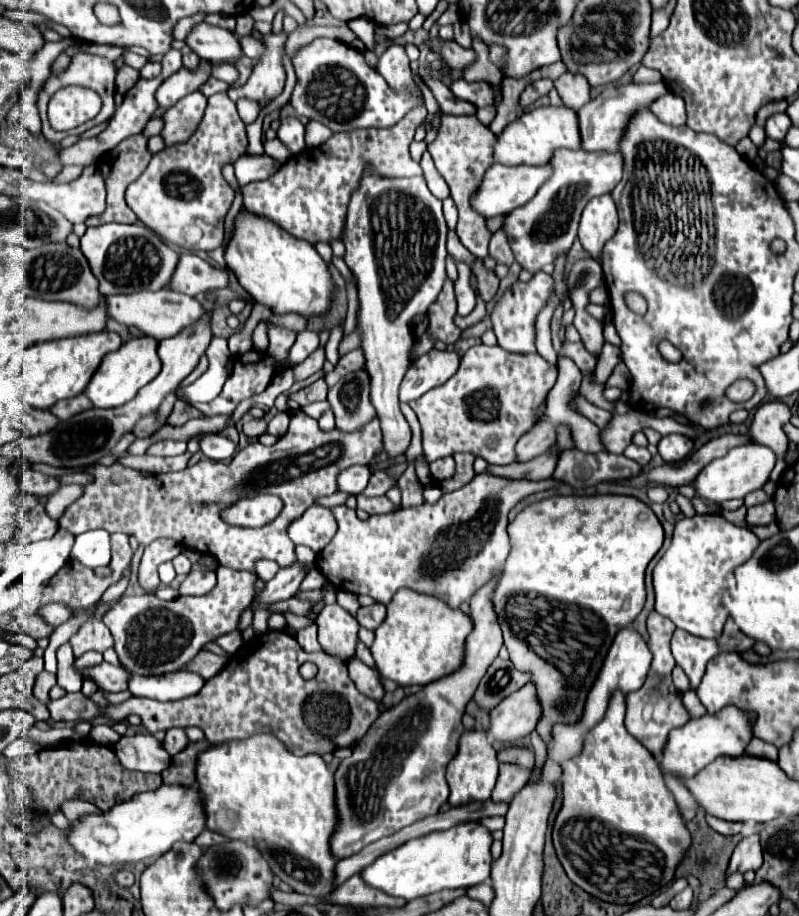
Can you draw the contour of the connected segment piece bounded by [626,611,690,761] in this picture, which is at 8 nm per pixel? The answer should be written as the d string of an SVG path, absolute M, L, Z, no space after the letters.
M650 611L646 619L646 631L648 631L648 649L652 651L654 659L648 671L646 683L636 691L626 695L626 729L660 761L664 745L668 743L668 733L676 727L682 727L690 713L682 705L682 693L672 685L672 669L674 669L674 657L670 653L670 637L674 633L676 625L668 617L662 617L656 611Z

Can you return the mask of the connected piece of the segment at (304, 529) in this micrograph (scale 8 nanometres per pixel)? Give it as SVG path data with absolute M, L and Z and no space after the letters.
M312 505L304 511L302 517L290 523L288 535L296 545L306 545L320 553L336 535L336 519L332 517L330 507Z

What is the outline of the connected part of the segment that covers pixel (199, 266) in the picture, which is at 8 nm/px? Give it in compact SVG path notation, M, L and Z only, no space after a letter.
M194 253L180 255L180 263L172 275L172 291L196 297L198 293L216 291L226 285L228 285L228 271L208 265Z

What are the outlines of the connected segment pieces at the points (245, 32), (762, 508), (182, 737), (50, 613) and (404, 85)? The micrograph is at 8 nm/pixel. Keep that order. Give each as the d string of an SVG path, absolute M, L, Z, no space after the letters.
M249 14L237 16L234 33L238 39L251 36L254 20Z
M768 501L764 505L756 505L756 507L750 507L748 513L746 513L746 523L752 525L752 527L758 527L758 525L768 525L776 521L776 513L774 513L774 503Z
M168 729L168 731L166 731L164 749L166 749L170 755L180 753L188 743L190 743L190 741L188 741L188 737L186 737L186 731L184 731L184 729Z
M50 603L50 605L46 605L46 607L42 607L42 609L40 609L42 619L44 619L46 623L54 625L54 627L62 625L64 621L68 621L74 613L76 613L74 609L66 607L66 605L56 605L56 603Z
M392 45L384 51L384 55L378 61L378 73L392 85L392 89L408 89L408 85L414 85L410 61L400 45Z

